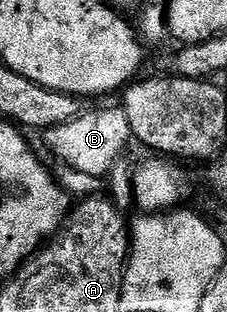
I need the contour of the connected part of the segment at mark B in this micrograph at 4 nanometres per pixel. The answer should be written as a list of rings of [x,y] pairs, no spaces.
[[[121,105],[114,109],[85,110],[72,121],[64,125],[50,127],[42,133],[47,147],[65,167],[70,167],[86,173],[86,175],[104,177],[113,170],[116,160],[131,142],[131,126],[128,124],[128,115]]]

